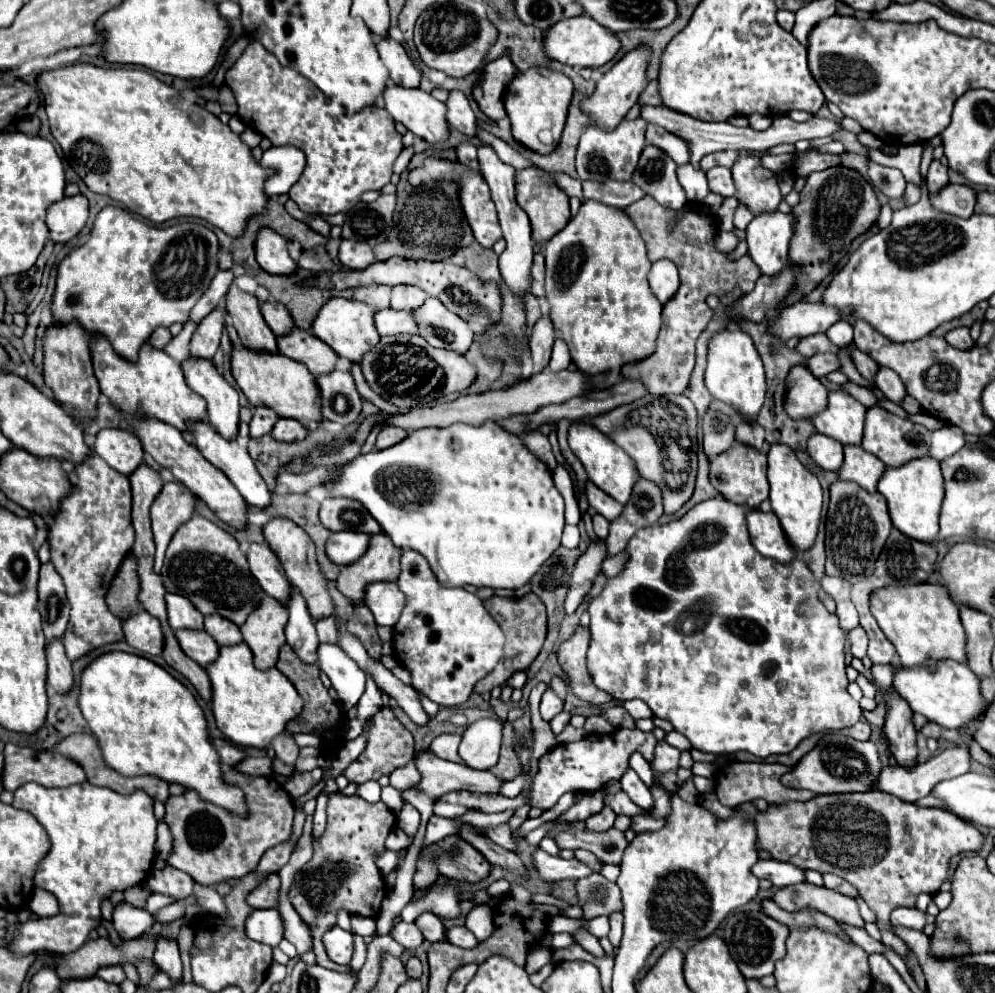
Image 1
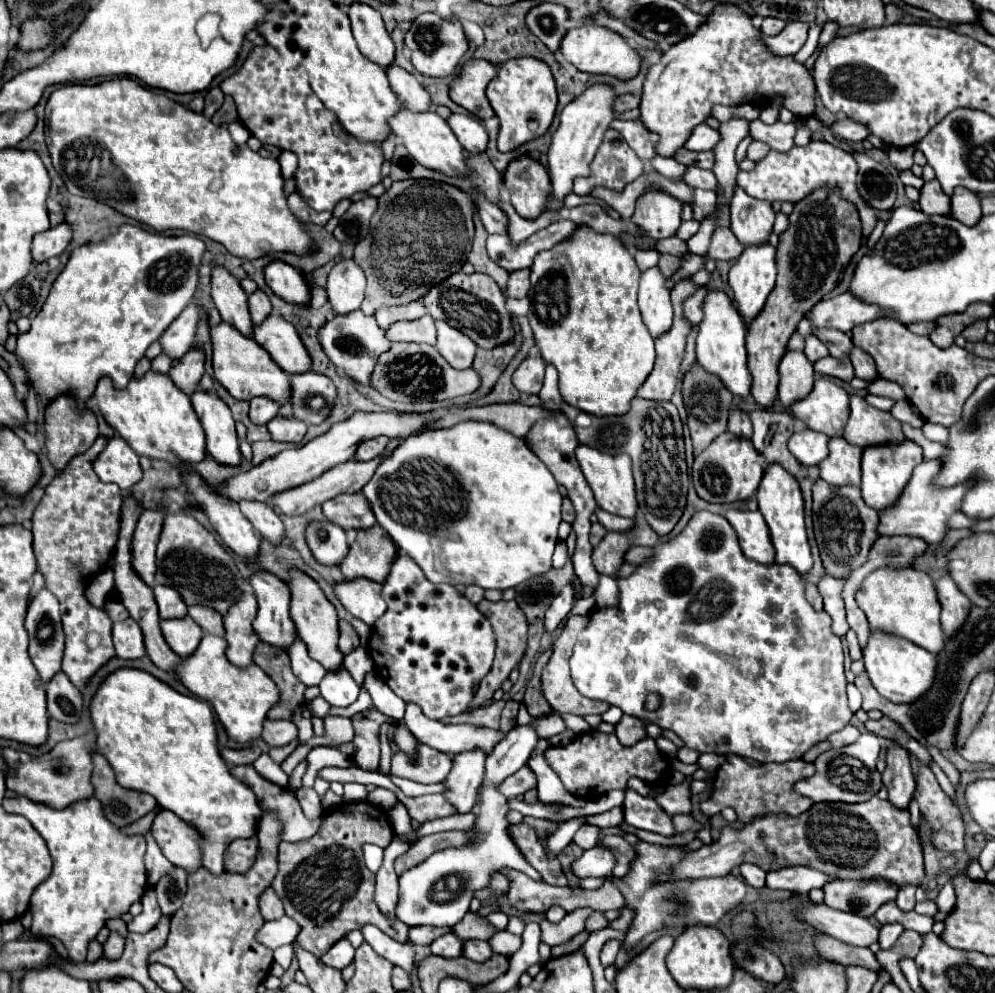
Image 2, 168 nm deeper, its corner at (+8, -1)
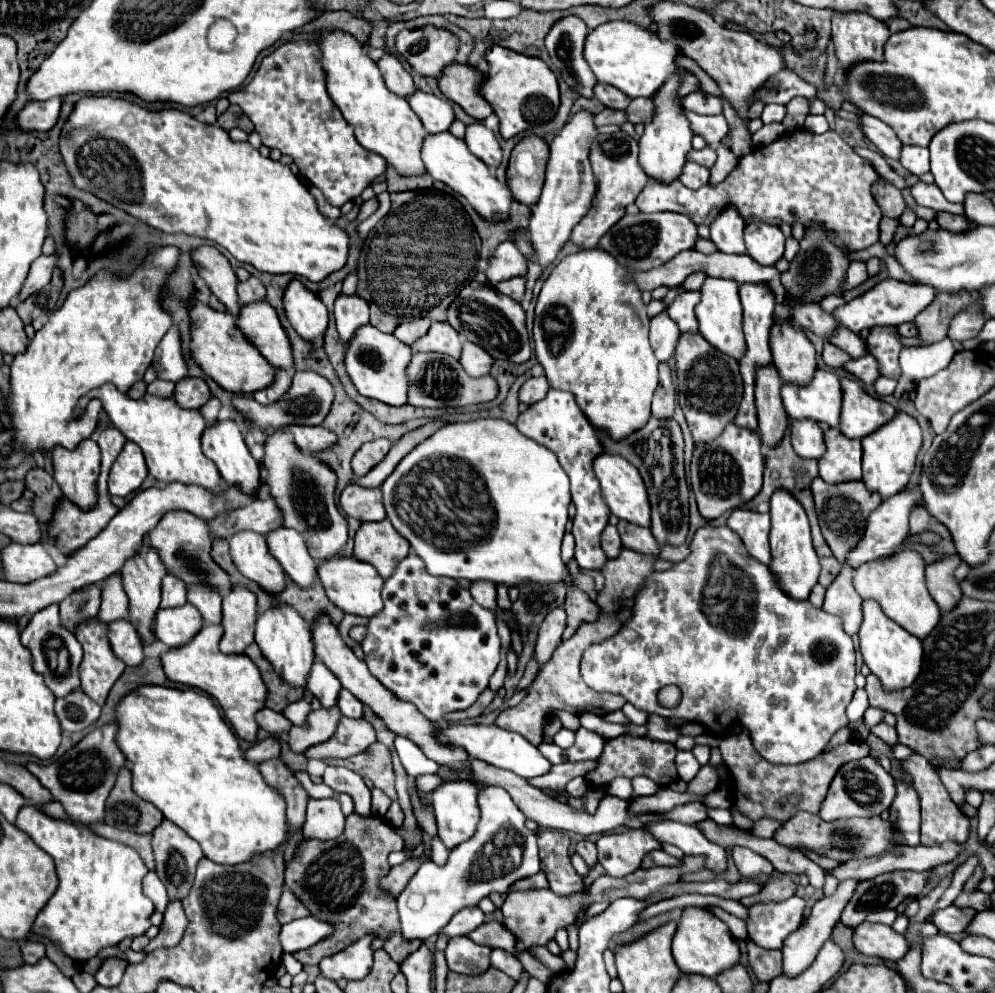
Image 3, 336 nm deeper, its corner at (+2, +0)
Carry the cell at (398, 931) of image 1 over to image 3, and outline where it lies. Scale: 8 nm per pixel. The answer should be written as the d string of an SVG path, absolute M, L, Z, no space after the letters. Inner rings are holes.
M463 908L449 920L445 928L441 928L439 934L445 934L447 938L453 936L469 936L475 928L479 928L485 922L485 914L479 908Z

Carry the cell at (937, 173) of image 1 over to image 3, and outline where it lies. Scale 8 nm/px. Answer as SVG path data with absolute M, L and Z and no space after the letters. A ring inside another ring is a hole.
M937 212L937 224L949 232L963 232L965 228L969 228L969 222L965 216L957 216L949 212Z

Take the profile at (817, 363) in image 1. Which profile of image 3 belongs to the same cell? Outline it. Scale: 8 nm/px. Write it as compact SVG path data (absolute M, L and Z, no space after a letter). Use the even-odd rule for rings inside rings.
M867 354L863 358L857 358L857 360L849 360L845 364L845 370L849 374L853 374L855 378L859 378L861 382L865 382L865 384L873 384L875 378L879 376L877 362L875 362L875 358L871 354Z

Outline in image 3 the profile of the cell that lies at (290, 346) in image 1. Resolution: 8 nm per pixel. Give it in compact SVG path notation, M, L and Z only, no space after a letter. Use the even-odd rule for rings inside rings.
M253 302L243 306L237 326L275 368L295 370L289 336L269 302Z

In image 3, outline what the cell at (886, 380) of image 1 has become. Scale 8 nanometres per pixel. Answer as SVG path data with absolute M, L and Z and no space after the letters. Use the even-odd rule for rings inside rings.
M839 326L837 334L833 336L833 344L839 346L841 350L845 350L851 358L861 358L867 354L865 342L855 332L849 332L845 326Z

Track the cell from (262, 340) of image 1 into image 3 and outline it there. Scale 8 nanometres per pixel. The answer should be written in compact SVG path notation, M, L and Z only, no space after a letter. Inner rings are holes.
M201 246L193 252L193 262L199 270L199 276L205 278L211 292L225 304L227 312L233 318L239 316L241 304L237 298L237 276L229 264L229 260L215 246Z

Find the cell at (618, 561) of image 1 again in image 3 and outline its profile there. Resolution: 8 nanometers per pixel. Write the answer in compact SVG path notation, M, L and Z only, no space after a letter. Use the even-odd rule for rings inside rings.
M663 546L661 552L659 552L659 558L669 560L669 562L679 562L687 554L689 554L689 548L687 546Z

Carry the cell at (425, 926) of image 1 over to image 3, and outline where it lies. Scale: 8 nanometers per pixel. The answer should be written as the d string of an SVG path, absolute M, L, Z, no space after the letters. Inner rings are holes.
M451 938L445 948L449 970L461 974L481 974L489 968L489 948L475 944L471 938Z

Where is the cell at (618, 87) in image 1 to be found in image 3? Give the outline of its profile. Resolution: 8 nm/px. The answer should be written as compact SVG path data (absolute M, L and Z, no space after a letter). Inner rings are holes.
M581 110L571 116L571 120L561 128L561 132L551 142L551 156L547 162L547 178L543 186L543 194L533 210L529 232L531 242L535 248L535 256L531 262L539 264L541 268L547 268L563 248L563 244L569 240L573 226L581 220L583 214L587 214L593 196L595 196L595 176L589 164L589 148L593 140L597 138L597 126L595 116L589 110Z

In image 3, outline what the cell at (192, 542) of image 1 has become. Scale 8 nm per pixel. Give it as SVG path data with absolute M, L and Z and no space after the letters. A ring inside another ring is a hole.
M167 512L159 524L149 532L149 542L153 548L159 550L159 556L169 574L181 578L187 586L191 584L205 584L217 590L221 596L227 596L233 588L231 576L213 560L211 544L213 538L209 536L209 526L205 520L193 516L191 512Z

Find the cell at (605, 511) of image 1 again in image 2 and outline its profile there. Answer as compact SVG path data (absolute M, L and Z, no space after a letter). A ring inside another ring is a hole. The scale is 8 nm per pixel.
M597 509L595 515L597 515L599 523L601 523L607 531L613 531L613 533L627 533L627 531L631 531L631 529L635 527L635 521L633 521L633 519L623 519L623 517L619 517L619 515L609 515L609 513L601 511L601 509Z

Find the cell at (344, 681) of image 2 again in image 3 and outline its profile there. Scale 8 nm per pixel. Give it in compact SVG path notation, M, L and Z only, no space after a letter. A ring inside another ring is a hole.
M345 688L339 692L339 700L337 700L339 710L343 712L343 716L347 718L361 718L363 716L363 702L357 700L351 692L347 692Z

